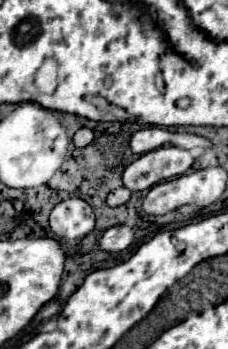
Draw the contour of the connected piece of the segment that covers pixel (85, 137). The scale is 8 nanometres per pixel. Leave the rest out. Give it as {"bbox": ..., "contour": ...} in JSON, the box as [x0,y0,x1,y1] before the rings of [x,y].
{"bbox":[73,129,93,147],"contour":[[[79,129],[75,135],[73,135],[73,145],[75,147],[87,147],[87,145],[91,145],[91,141],[93,141],[93,131],[91,129]]]}

